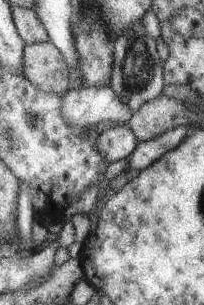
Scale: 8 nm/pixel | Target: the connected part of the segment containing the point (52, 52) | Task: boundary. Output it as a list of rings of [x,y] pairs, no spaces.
[[[48,41],[25,45],[21,72],[30,85],[44,93],[54,91],[63,95],[70,89],[70,73],[64,57]]]

